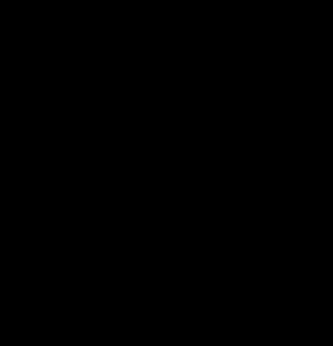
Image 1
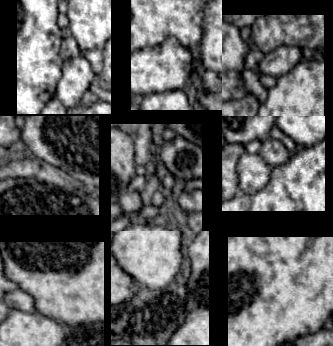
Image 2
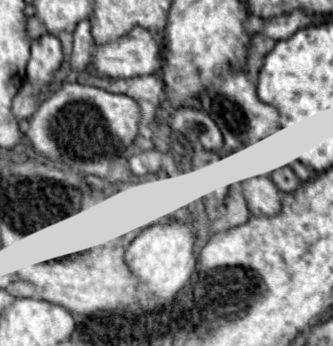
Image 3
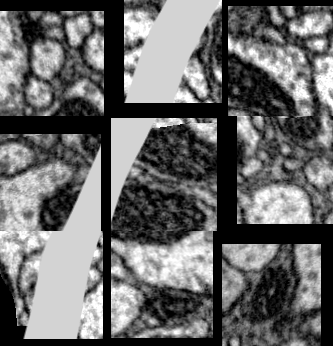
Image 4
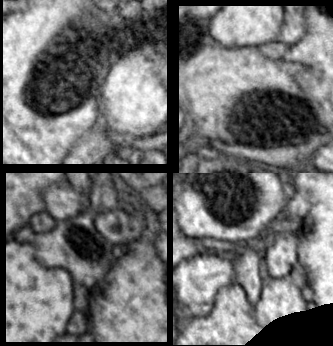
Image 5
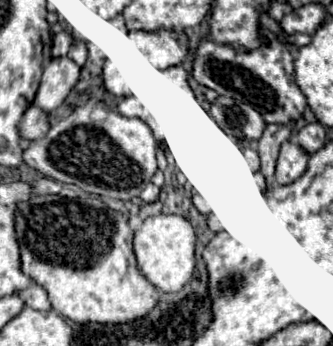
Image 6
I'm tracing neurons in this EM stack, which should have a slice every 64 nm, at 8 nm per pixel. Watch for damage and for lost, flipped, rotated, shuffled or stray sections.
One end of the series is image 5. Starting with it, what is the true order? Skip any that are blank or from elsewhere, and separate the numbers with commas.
5, 3, 2, 6, 4

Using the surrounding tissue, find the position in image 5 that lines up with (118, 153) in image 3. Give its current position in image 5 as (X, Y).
(183, 175)

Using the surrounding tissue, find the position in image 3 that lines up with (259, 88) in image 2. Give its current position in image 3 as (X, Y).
(257, 53)

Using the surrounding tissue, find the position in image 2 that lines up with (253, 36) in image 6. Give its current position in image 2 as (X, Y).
(222, 78)

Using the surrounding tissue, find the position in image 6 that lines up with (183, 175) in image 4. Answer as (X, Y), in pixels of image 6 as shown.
(112, 189)

